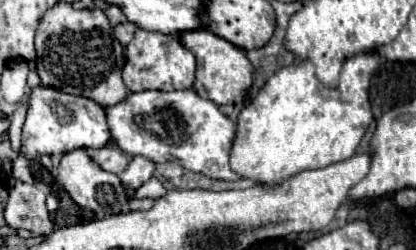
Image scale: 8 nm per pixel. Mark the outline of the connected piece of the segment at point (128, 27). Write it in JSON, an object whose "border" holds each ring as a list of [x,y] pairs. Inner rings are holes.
{"border":[[[123,22],[123,24],[117,24],[115,26],[115,38],[123,44],[123,46],[127,46],[129,42],[131,42],[131,38],[133,38],[133,32],[135,32],[135,24],[133,22]]]}

